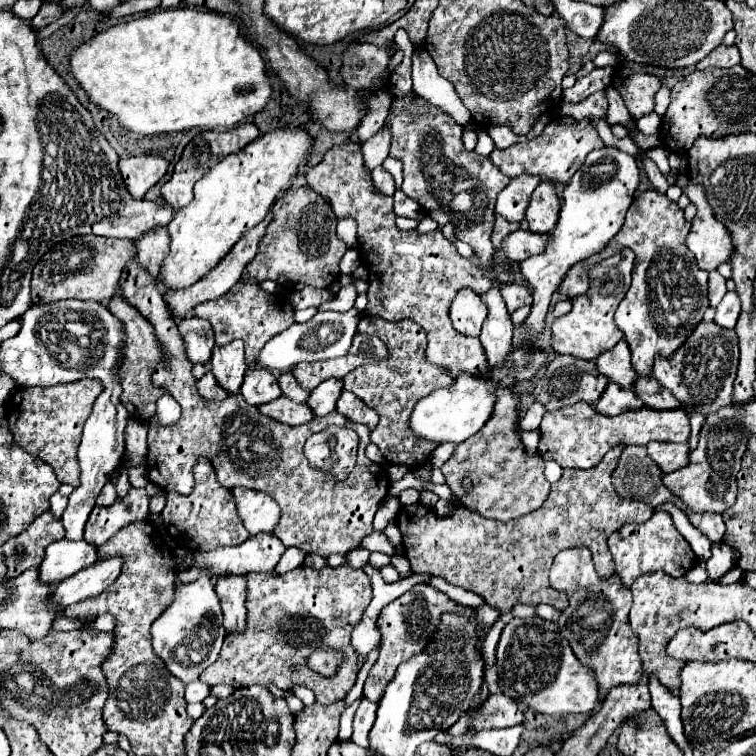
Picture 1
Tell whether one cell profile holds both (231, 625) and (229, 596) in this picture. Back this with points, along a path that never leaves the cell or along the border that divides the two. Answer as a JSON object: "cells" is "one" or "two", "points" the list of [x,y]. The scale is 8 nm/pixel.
{"cells":"one","points":[[237,605]]}

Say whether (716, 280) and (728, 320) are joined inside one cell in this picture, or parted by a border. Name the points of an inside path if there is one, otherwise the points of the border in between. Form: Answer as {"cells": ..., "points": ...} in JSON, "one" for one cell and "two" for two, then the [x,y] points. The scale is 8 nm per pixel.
{"cells":"two","points":[[716,308],[720,304],[720,301],[724,298],[724,295],[727,293],[727,291]]}

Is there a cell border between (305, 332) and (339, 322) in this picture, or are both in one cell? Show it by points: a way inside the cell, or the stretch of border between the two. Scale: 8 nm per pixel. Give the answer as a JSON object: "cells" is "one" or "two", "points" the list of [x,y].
{"cells":"one","points":[[323,316]]}

